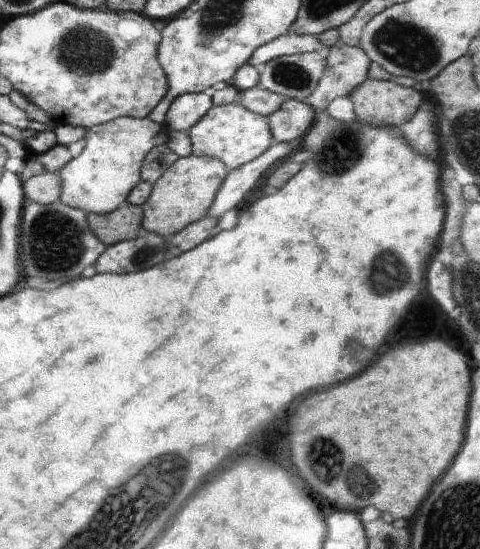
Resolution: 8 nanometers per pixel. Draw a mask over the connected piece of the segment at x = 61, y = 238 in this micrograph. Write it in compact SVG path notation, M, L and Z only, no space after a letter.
M60 200L50 205L28 202L22 215L20 231L24 273L28 277L46 279L54 285L78 279L83 269L97 263L98 257L107 245L90 231L86 217L85 211L68 207Z

